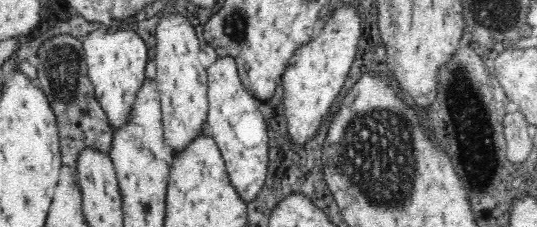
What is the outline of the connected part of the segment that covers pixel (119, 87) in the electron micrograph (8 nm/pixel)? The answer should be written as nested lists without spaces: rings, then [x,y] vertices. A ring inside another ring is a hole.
[[[131,25],[117,26],[111,32],[111,26],[102,26],[92,30],[82,40],[86,56],[88,73],[94,82],[95,97],[109,115],[113,128],[124,123],[128,110],[131,109],[136,92],[145,79],[145,64],[148,61],[147,43]]]

